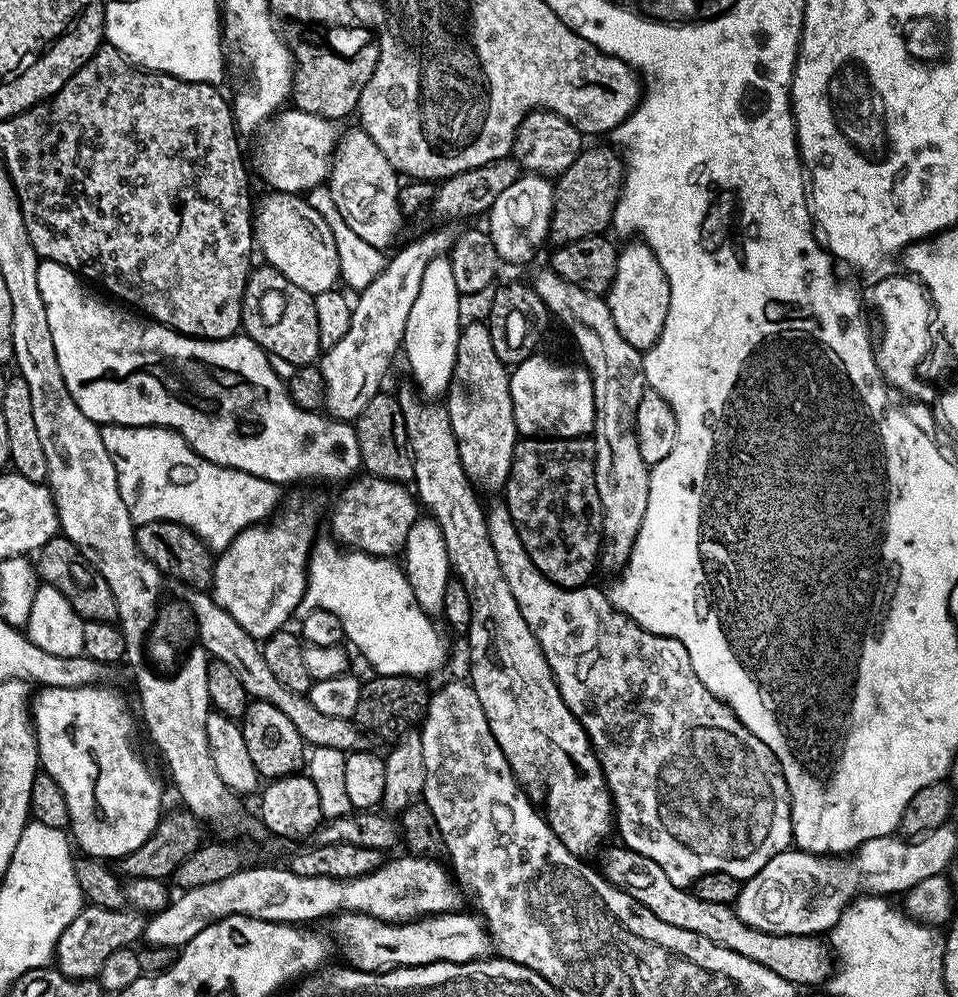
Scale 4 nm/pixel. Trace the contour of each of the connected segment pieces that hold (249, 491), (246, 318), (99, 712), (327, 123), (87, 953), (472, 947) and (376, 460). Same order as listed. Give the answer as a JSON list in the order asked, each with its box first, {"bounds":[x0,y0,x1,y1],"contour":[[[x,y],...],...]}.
[{"bounds":[100,424,279,552],"contour":[[[106,424],[100,433],[116,467],[118,490],[124,493],[133,525],[174,521],[190,528],[214,552],[221,552],[245,528],[273,515],[279,485],[201,458],[177,432]]]},{"bounds":[240,267,322,366],"contour":[[[253,267],[248,277],[248,285],[244,291],[242,318],[240,319],[243,335],[249,336],[254,342],[258,342],[258,346],[262,346],[265,352],[271,354],[277,361],[285,360],[286,363],[292,364],[291,366],[315,365],[322,355],[322,349],[318,342],[318,314],[311,306],[305,307],[305,312],[295,312],[288,300],[305,299],[304,291],[291,284],[277,268],[263,267]]]},{"bounds":[30,685,164,862],"contour":[[[86,685],[84,688],[49,688],[41,687],[37,696],[36,693],[30,700],[30,715],[32,717],[32,728],[36,731],[36,745],[40,755],[40,768],[62,786],[62,794],[66,794],[66,806],[70,810],[70,829],[71,839],[75,847],[85,856],[96,857],[103,862],[119,861],[121,856],[129,856],[142,842],[146,842],[152,837],[152,831],[155,830],[156,824],[162,815],[160,803],[164,800],[164,788],[160,785],[160,780],[154,773],[148,769],[148,764],[142,757],[136,753],[136,748],[132,745],[132,740],[128,735],[132,732],[132,712],[128,709],[128,704],[124,701],[124,696],[120,692],[115,692],[112,686]]]},{"bounds":[250,106,338,194],"contour":[[[288,106],[283,109],[259,133],[260,141],[256,144],[256,153],[250,162],[251,167],[260,174],[277,192],[307,194],[327,181],[332,172],[332,157],[338,143],[337,125],[326,118],[306,114],[302,109]]]},{"bounds":[54,906,145,980],"contour":[[[85,906],[80,909],[80,913],[62,930],[62,938],[58,938],[56,943],[56,955],[54,957],[55,967],[60,969],[62,974],[66,974],[75,980],[90,980],[99,977],[102,970],[102,962],[106,962],[109,954],[114,954],[114,950],[122,950],[135,945],[143,937],[145,917],[135,910],[125,909],[102,909],[93,906]]]},{"bounds":[331,912,491,972],"contour":[[[343,912],[331,919],[333,934],[346,950],[347,960],[362,972],[389,972],[392,968],[428,965],[436,961],[465,964],[489,957],[491,936],[484,922],[477,916],[463,912],[425,916],[404,924],[388,924],[370,915]]]},{"bounds":[354,390,414,485],"contour":[[[381,390],[370,398],[366,408],[354,421],[358,450],[363,471],[378,479],[392,480],[395,484],[407,485],[414,474],[412,448],[408,444],[406,418],[402,414],[402,406],[395,395]]]}]

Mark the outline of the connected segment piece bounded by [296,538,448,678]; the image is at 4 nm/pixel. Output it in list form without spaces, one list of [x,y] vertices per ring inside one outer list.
[[[317,539],[312,545],[312,554],[308,561],[308,588],[297,608],[297,615],[305,616],[315,608],[338,614],[338,618],[342,618],[347,643],[352,643],[368,659],[369,666],[373,668],[371,671],[377,676],[406,675],[428,678],[431,672],[438,671],[448,656],[448,644],[444,641],[443,634],[436,629],[436,620],[418,604],[403,567],[395,559],[386,556],[345,551],[335,539],[329,539]]]

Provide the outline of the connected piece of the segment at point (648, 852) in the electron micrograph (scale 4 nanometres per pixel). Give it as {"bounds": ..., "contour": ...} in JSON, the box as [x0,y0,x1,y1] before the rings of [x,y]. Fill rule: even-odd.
{"bounds":[486,502,794,889],"contour":[[[497,502],[493,508],[487,509],[486,515],[490,542],[494,546],[494,554],[498,554],[498,566],[502,566],[502,578],[506,578],[506,586],[510,586],[510,594],[514,594],[514,602],[518,602],[518,610],[522,610],[522,618],[526,618],[526,626],[530,626],[534,638],[539,642],[540,649],[544,652],[546,662],[554,674],[556,685],[566,706],[572,711],[574,718],[580,720],[580,724],[586,730],[588,740],[596,749],[596,757],[600,760],[600,769],[604,771],[604,777],[608,779],[608,789],[612,791],[614,824],[618,829],[618,836],[620,832],[621,838],[624,839],[620,839],[623,847],[646,855],[651,861],[658,862],[658,865],[662,866],[663,873],[674,882],[675,886],[685,889],[691,889],[700,877],[711,872],[730,874],[734,879],[743,882],[754,874],[758,874],[758,870],[762,870],[762,866],[766,866],[766,862],[770,862],[770,858],[774,858],[774,854],[789,851],[794,840],[792,835],[792,799],[788,793],[786,778],[782,774],[782,766],[776,758],[776,752],[781,745],[772,748],[772,744],[768,744],[768,740],[764,740],[764,736],[758,736],[758,734],[746,730],[746,726],[742,726],[742,722],[733,714],[727,703],[721,702],[712,695],[712,692],[706,688],[694,670],[690,654],[686,646],[682,646],[681,641],[675,640],[673,636],[659,636],[653,632],[647,632],[642,625],[631,620],[625,612],[619,612],[607,595],[603,591],[599,592],[598,589],[592,588],[593,586],[560,588],[554,582],[547,580],[538,570],[538,566],[534,566],[534,562],[530,562],[530,554],[526,554],[526,546],[522,546],[522,538],[518,538],[518,530],[514,526],[514,518],[510,518],[507,504]],[[652,714],[658,714],[660,722],[666,722],[664,718],[668,718],[668,724],[650,724],[650,722],[658,722]],[[654,772],[656,772],[654,792],[660,794],[658,798],[668,798],[662,802],[662,808],[654,808],[654,810],[664,810],[664,812],[654,814],[654,816],[628,816],[628,814],[624,816],[626,796],[636,794],[636,798],[638,798],[638,792],[632,792],[632,788],[642,790],[642,792],[648,790],[648,786],[652,784]]]}

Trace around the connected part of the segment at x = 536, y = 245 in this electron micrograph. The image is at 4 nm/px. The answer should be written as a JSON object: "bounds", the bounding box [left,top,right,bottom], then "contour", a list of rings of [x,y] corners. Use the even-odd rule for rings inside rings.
{"bounds":[486,174,556,264],"contour":[[[521,174],[516,181],[494,202],[494,206],[486,213],[486,231],[494,242],[494,250],[498,250],[501,261],[512,264],[524,264],[548,240],[550,218],[554,210],[554,194],[556,193],[553,181],[546,176],[535,174]]]}

